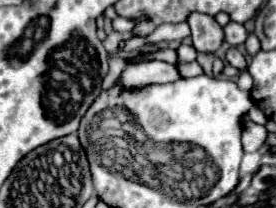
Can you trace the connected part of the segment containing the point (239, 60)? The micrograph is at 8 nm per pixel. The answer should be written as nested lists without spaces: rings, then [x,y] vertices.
[[[229,49],[229,53],[225,55],[225,59],[233,65],[233,67],[237,67],[239,71],[243,71],[243,69],[247,69],[247,61],[245,61],[245,57],[237,51],[237,49]]]

